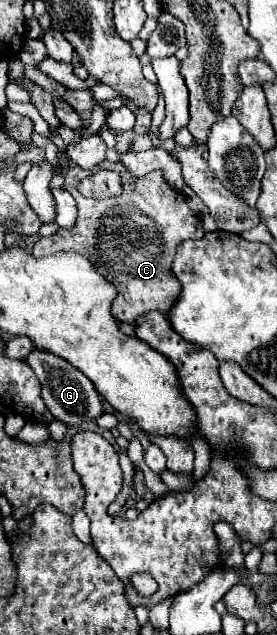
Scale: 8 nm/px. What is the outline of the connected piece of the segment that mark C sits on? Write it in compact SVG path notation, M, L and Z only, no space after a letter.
M61 151L57 153L61 163L61 175L65 177L63 189L69 191L77 201L77 221L73 227L59 227L57 233L39 239L33 245L35 257L47 257L61 251L77 251L83 253L91 265L103 275L103 279L111 281L117 289L117 297L111 303L111 315L125 323L135 323L135 317L159 309L167 313L171 301L179 295L179 281L171 271L171 261L175 257L175 249L179 241L185 239L201 239L205 235L201 219L189 209L183 193L173 189L161 171L151 171L145 177L133 177L127 167L119 161L103 161L97 165L99 169L113 169L123 177L123 193L107 199L83 197L77 191L81 179L91 175L91 169L81 169L71 159L67 159Z

